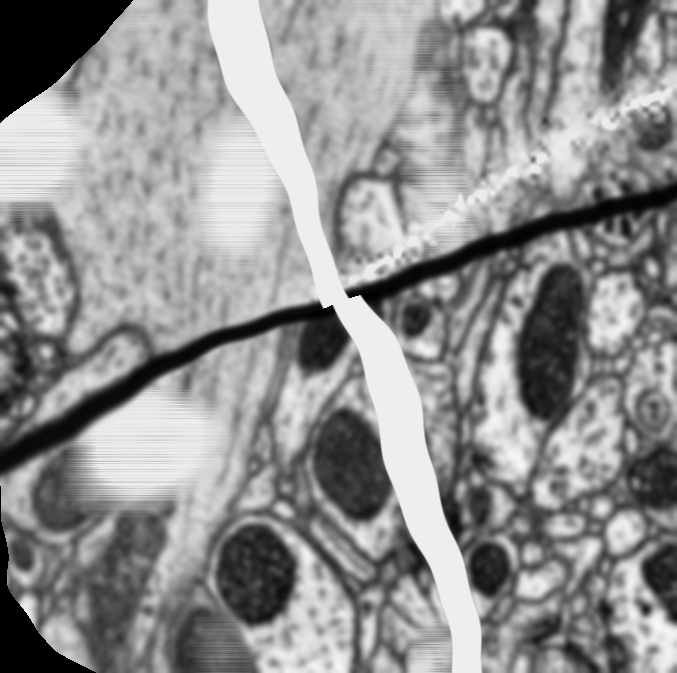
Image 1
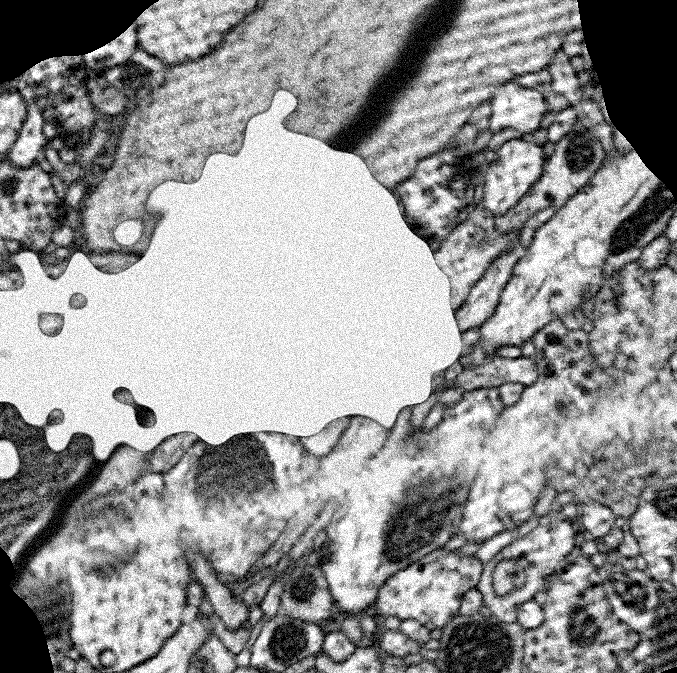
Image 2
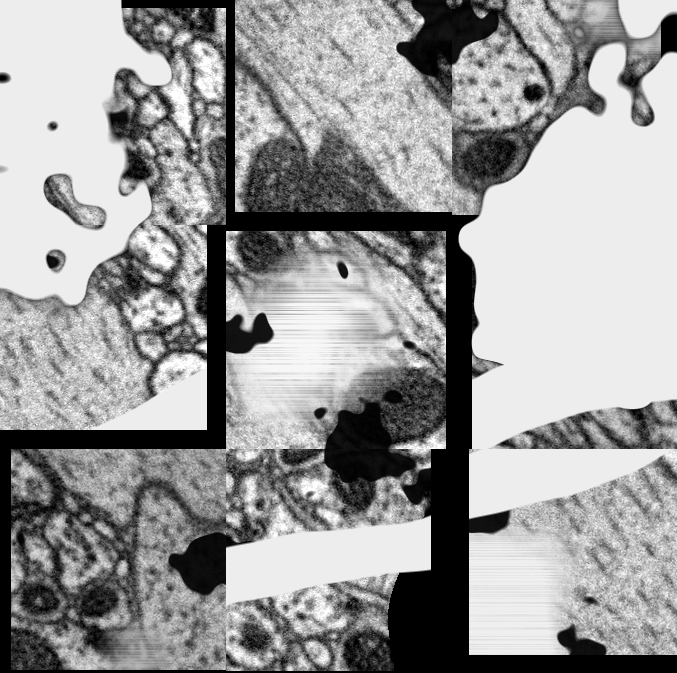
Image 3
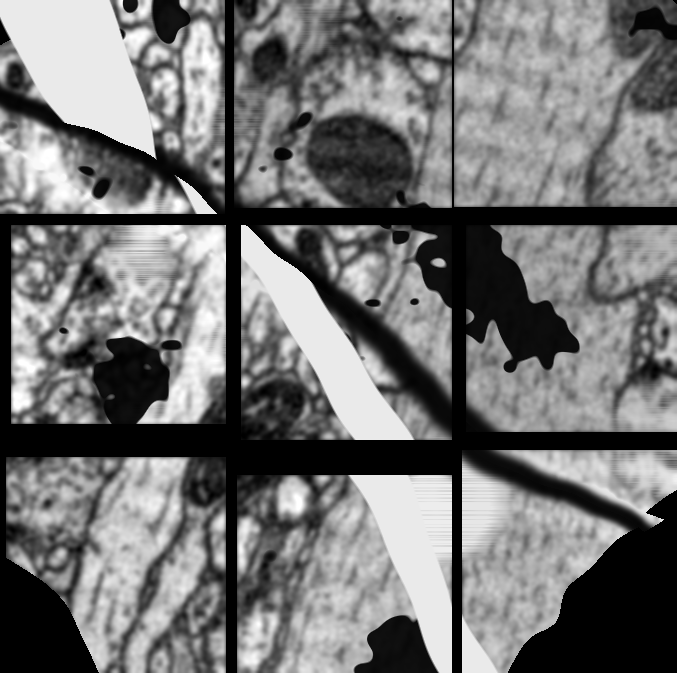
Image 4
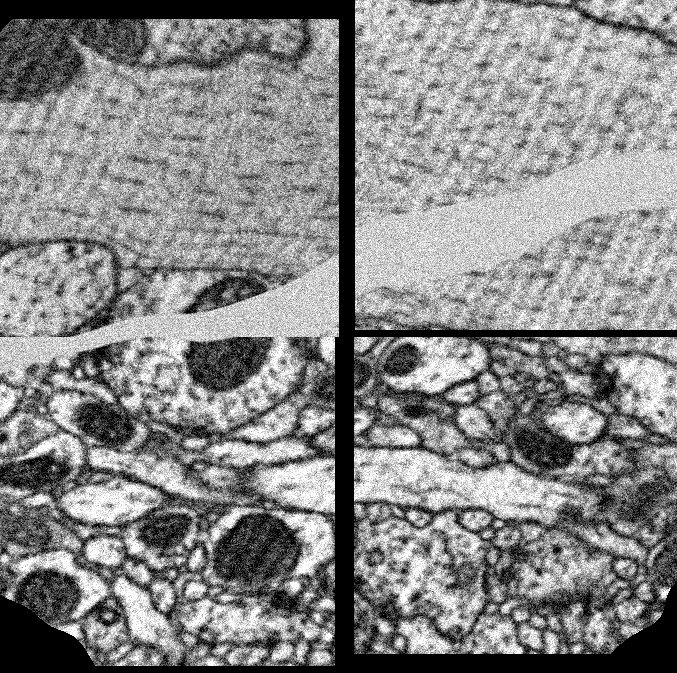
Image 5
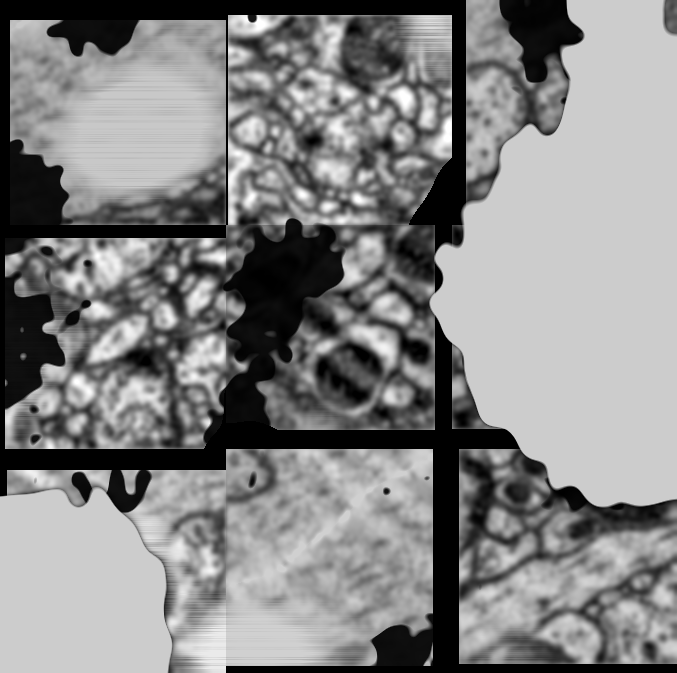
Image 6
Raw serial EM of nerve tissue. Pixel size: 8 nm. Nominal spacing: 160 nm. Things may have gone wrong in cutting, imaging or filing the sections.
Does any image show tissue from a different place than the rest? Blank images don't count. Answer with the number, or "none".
none

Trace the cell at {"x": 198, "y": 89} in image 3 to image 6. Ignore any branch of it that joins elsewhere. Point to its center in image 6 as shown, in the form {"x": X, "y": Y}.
{"x": 347, "y": 369}

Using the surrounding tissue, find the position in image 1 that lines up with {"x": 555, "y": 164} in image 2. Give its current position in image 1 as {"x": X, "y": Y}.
{"x": 516, "y": 44}

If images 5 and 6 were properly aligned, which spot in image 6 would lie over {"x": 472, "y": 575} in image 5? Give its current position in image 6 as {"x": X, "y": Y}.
{"x": 276, "y": 188}

